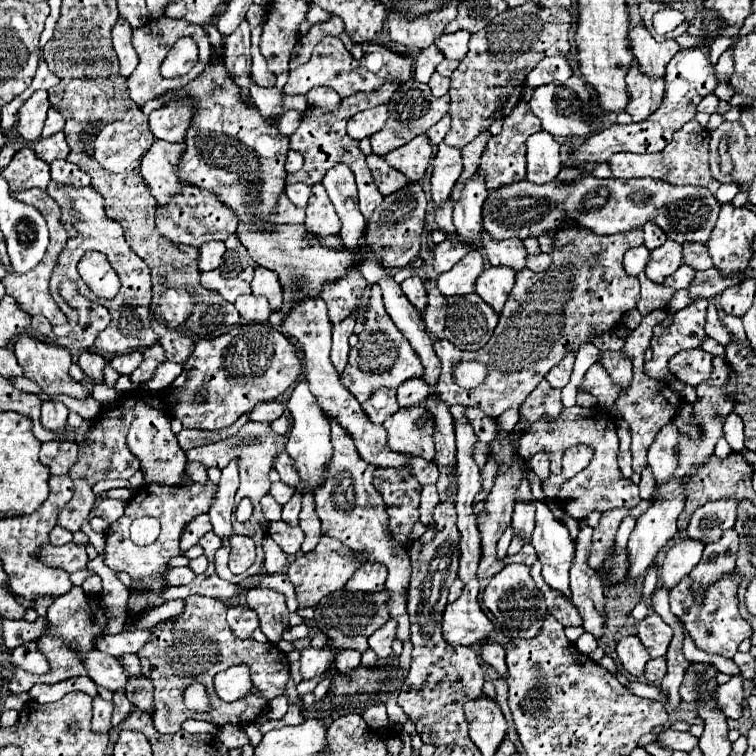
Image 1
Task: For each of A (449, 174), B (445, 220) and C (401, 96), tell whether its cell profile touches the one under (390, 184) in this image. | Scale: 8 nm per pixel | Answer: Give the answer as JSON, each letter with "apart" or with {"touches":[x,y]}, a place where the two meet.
{"A":"apart","B":"apart","C":{"touches":[378,155]}}

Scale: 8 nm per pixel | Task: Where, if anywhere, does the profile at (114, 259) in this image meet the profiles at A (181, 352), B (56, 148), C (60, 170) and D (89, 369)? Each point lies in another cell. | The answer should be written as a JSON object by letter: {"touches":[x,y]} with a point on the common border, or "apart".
{"A":{"touches":[155,330]},"B":"apart","C":{"touches":[69,185]},"D":{"touches":[101,355]}}

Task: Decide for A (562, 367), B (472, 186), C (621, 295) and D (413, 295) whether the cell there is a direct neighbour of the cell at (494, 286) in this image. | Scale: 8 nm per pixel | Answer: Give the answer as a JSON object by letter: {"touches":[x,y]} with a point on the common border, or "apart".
{"A":"apart","B":"apart","C":{"touches":[510,292]},"D":"apart"}

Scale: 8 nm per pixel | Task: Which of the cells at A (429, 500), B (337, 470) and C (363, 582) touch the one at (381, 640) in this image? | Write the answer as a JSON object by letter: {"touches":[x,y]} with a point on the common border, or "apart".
{"A":"apart","B":{"touches":[397,626]},"C":"apart"}

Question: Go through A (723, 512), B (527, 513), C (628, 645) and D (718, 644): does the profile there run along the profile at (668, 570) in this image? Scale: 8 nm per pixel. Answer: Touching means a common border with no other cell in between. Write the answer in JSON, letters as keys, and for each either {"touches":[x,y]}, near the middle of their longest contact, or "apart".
{"A":{"touches":[695,539]},"B":"apart","C":"apart","D":{"touches":[679,582]}}

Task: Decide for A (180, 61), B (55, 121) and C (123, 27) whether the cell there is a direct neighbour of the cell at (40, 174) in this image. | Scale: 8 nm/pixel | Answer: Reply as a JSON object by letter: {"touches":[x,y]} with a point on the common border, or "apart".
{"A":"apart","B":"apart","C":"apart"}

